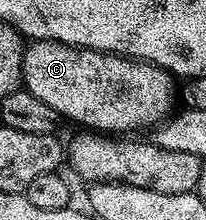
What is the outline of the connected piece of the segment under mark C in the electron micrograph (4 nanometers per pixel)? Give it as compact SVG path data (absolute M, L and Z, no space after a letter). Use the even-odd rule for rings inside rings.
M41 39L32 42L23 52L22 86L33 97L45 101L45 105L57 109L64 120L72 119L80 123L80 128L95 133L135 133L142 127L154 128L162 124L172 114L175 99L177 103L177 83L171 72L156 63L146 63L143 59L128 59L126 55L88 51L68 43L58 43Z

